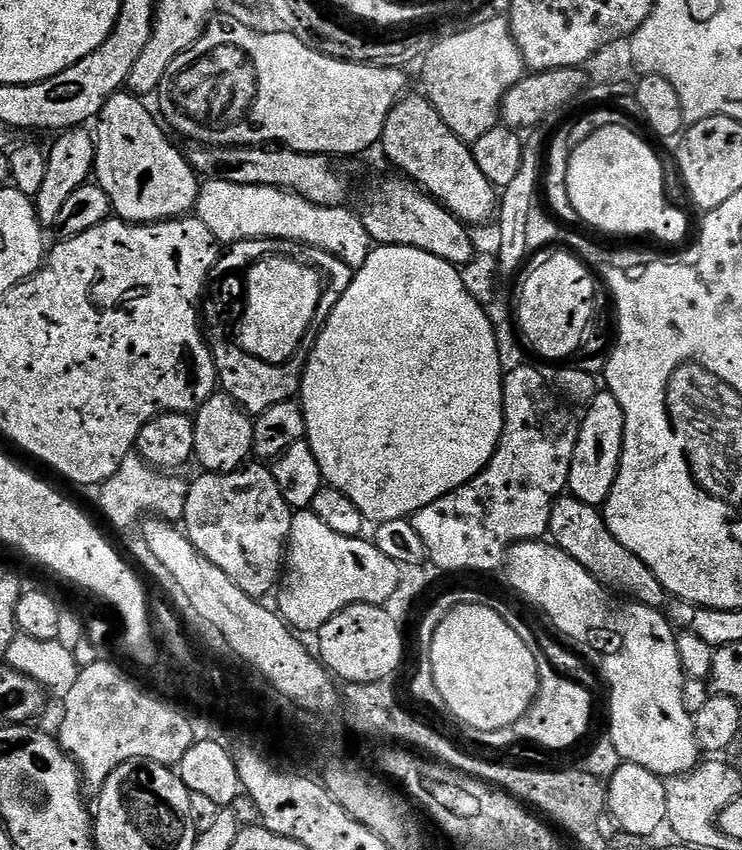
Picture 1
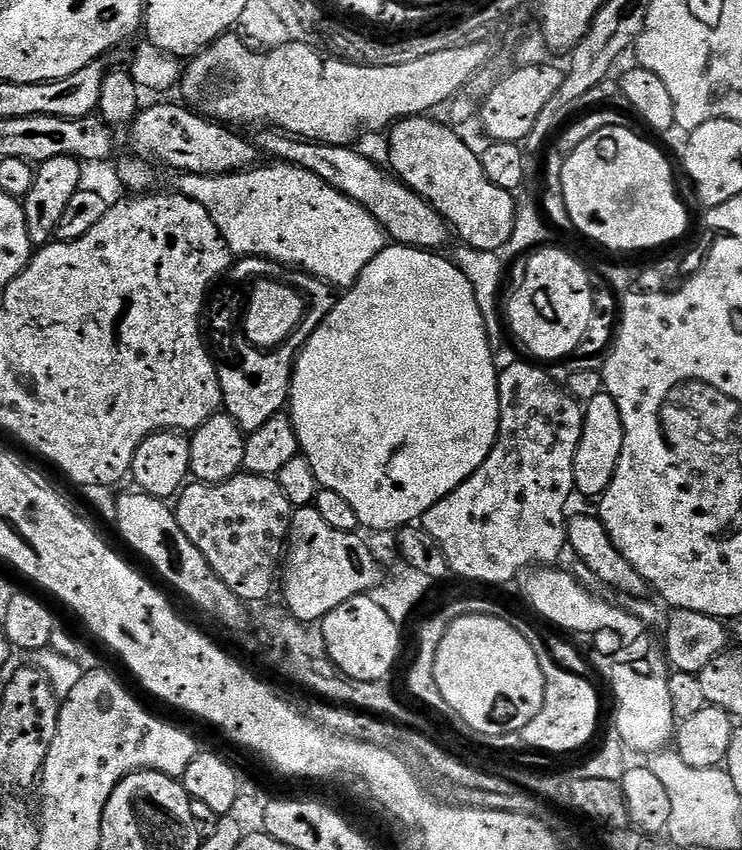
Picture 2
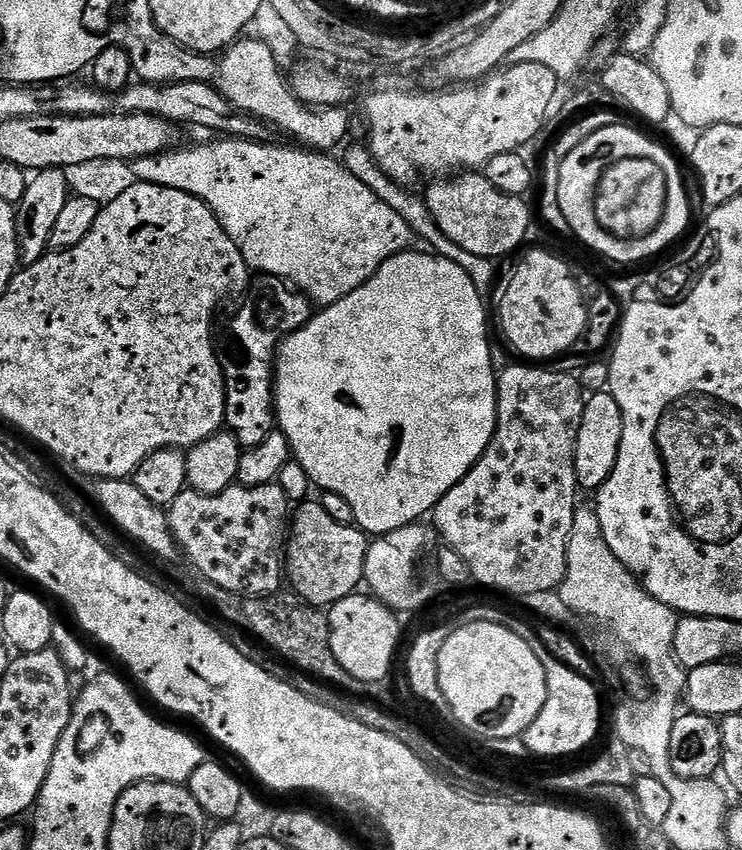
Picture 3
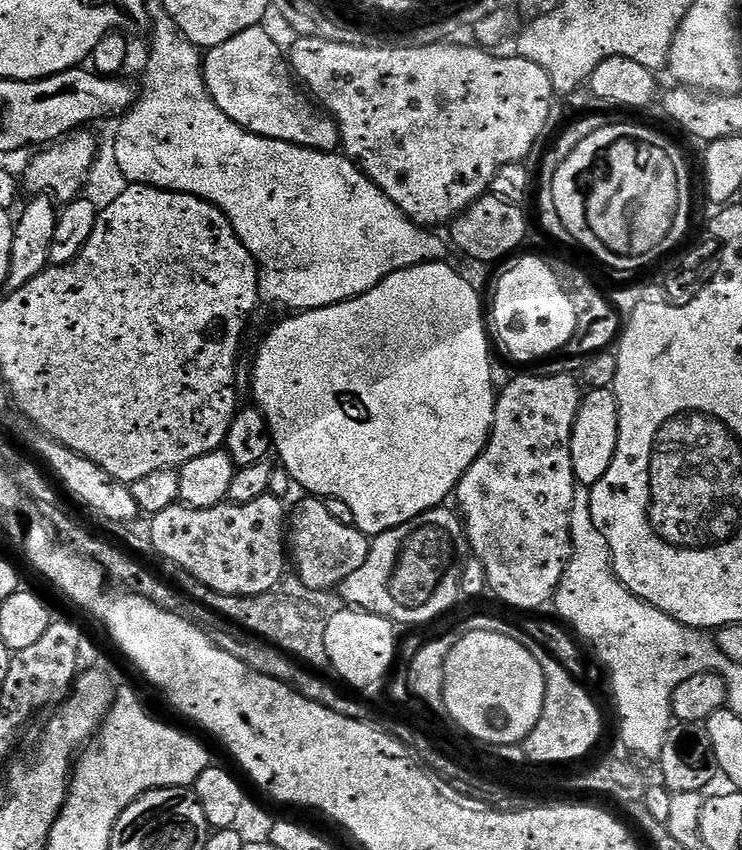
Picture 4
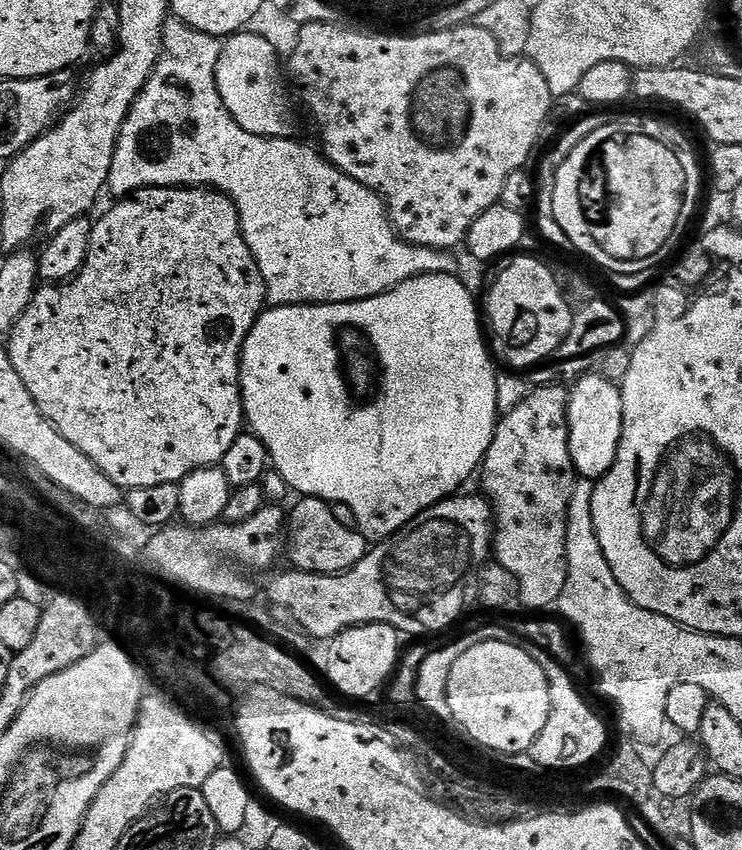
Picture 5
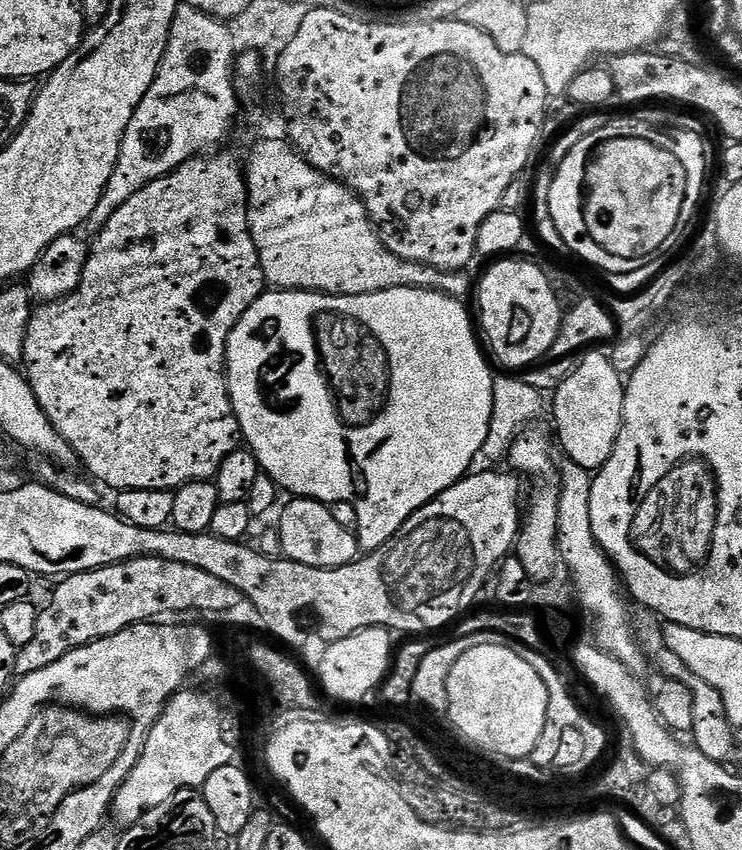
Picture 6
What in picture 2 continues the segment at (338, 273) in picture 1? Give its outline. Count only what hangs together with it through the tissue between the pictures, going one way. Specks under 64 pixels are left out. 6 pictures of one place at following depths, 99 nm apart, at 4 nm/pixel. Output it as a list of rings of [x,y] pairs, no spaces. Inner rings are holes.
[[[322,280],[322,286],[320,286],[320,281],[316,284],[308,284],[308,282],[304,282],[304,284],[314,294],[312,296],[312,314],[310,314],[308,322],[304,324],[302,332],[296,334],[292,338],[292,342],[288,344],[288,348],[284,348],[284,350],[280,350],[276,346],[276,342],[274,344],[260,344],[260,346],[254,344],[254,340],[250,338],[250,332],[246,332],[242,326],[236,326],[235,324],[230,326],[212,326],[209,327],[209,332],[207,329],[206,340],[210,345],[212,360],[216,364],[218,382],[222,390],[223,411],[230,418],[234,418],[234,422],[246,434],[258,430],[258,426],[265,425],[266,422],[270,422],[270,418],[281,415],[285,411],[292,391],[292,369],[296,366],[296,358],[306,346],[306,342],[314,334],[314,330],[318,330],[318,326],[328,317],[330,310],[335,306],[338,299],[333,285],[329,284],[326,280]]]

